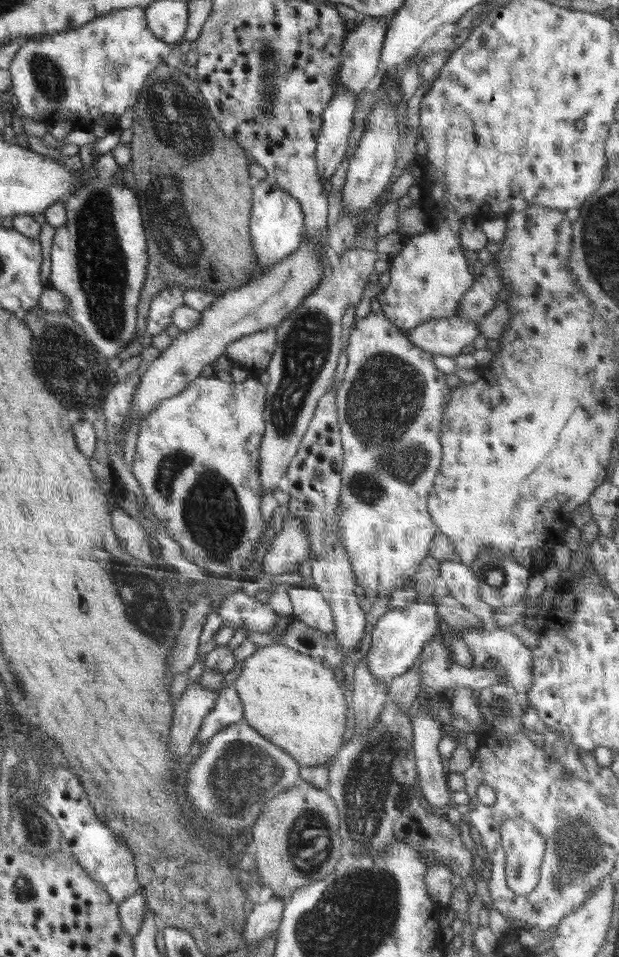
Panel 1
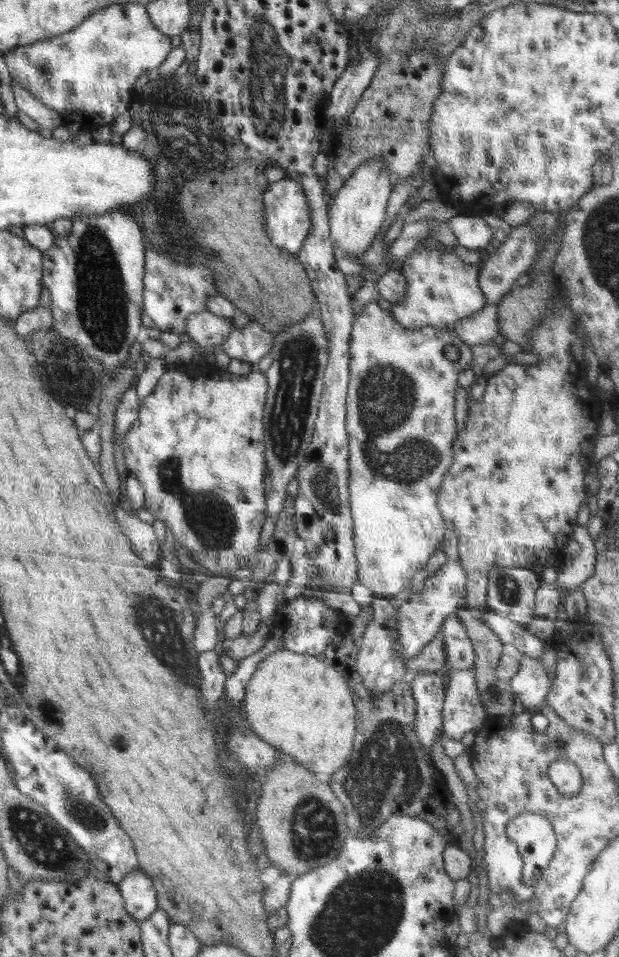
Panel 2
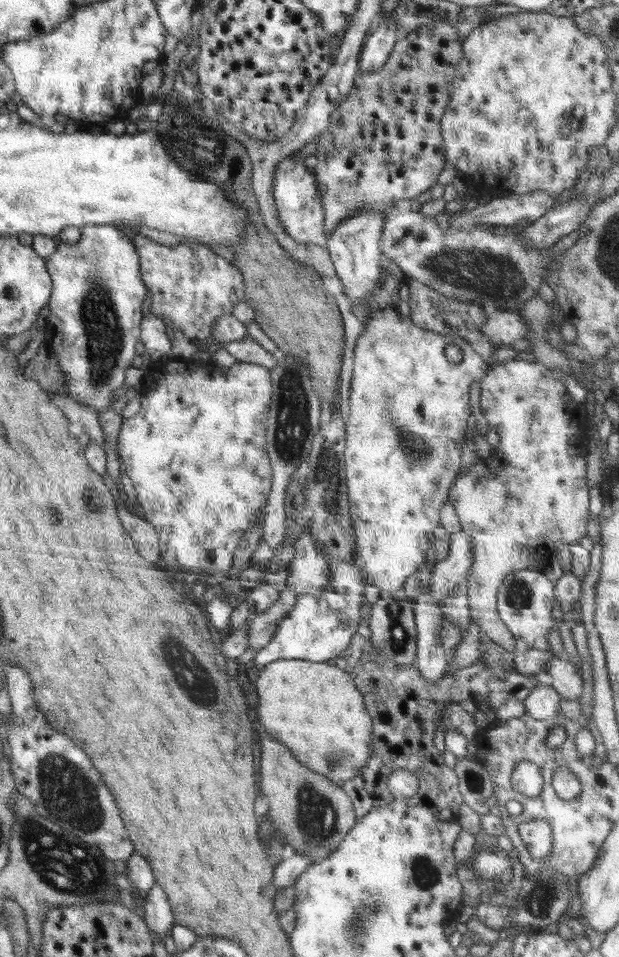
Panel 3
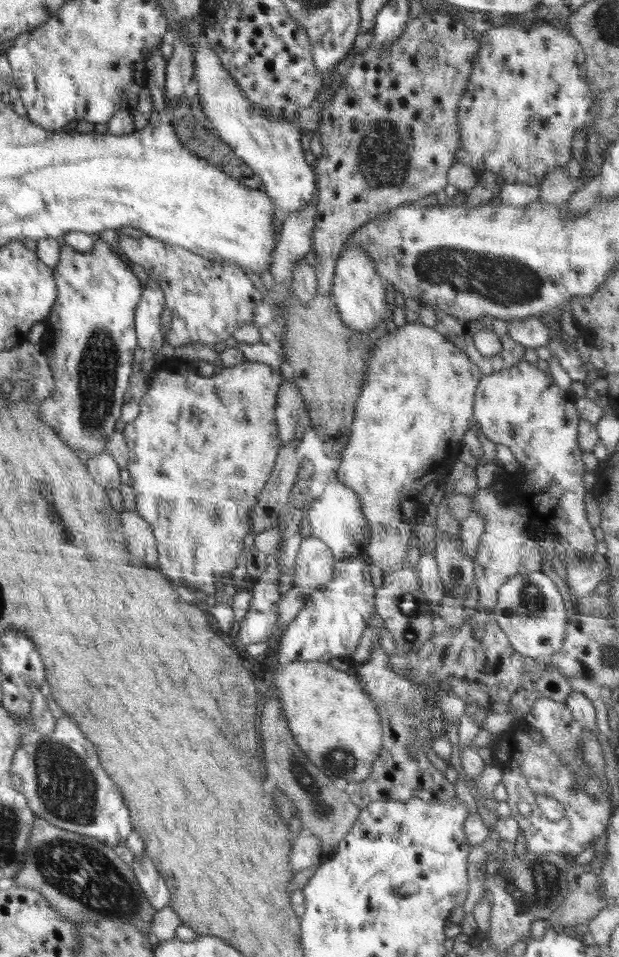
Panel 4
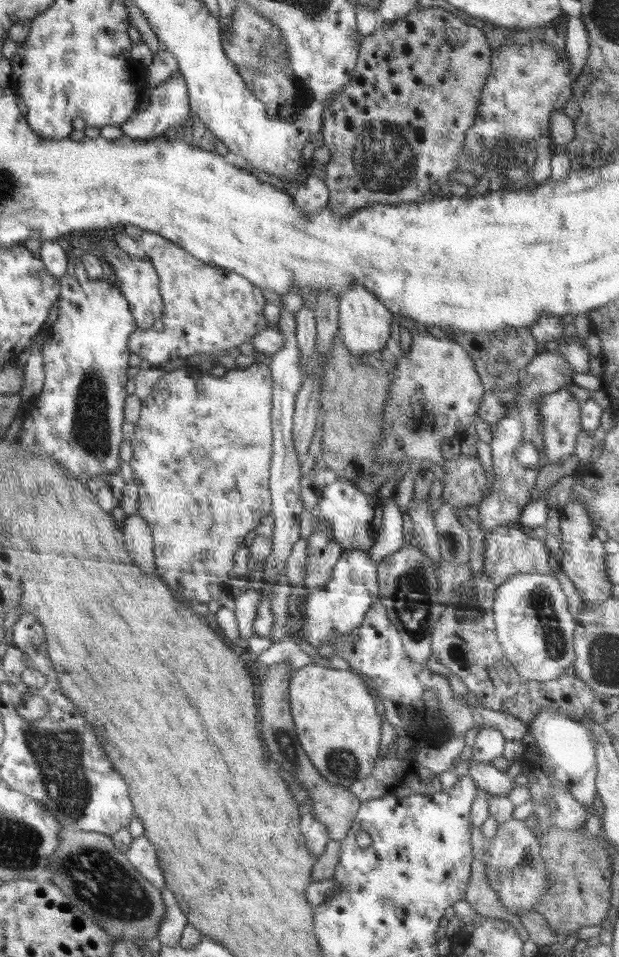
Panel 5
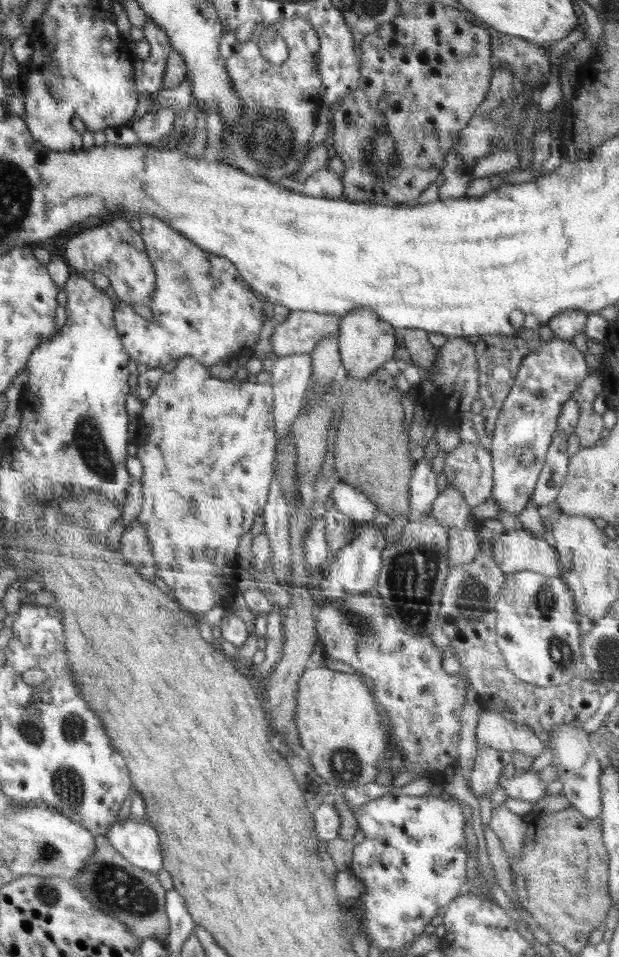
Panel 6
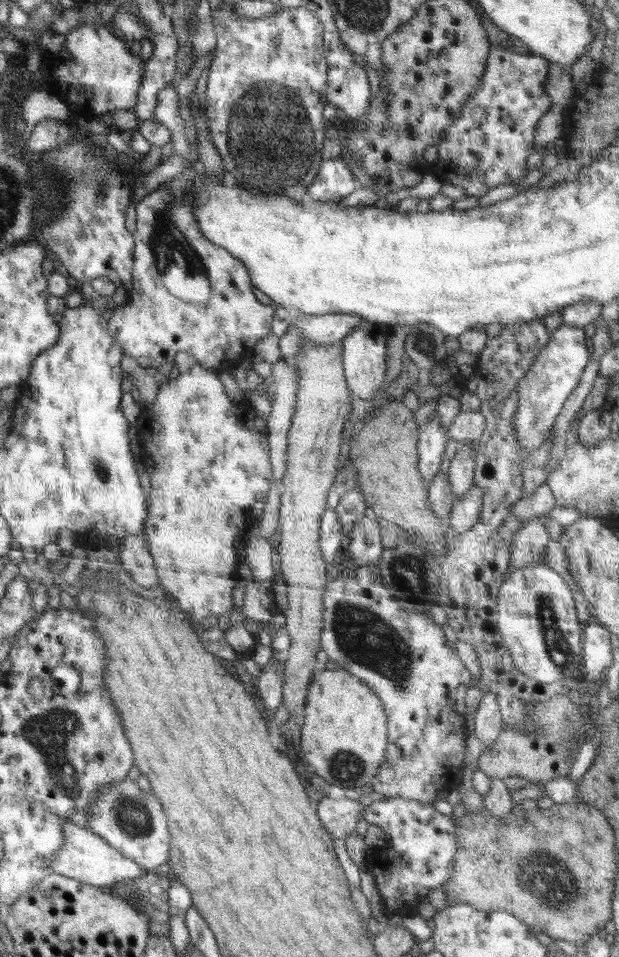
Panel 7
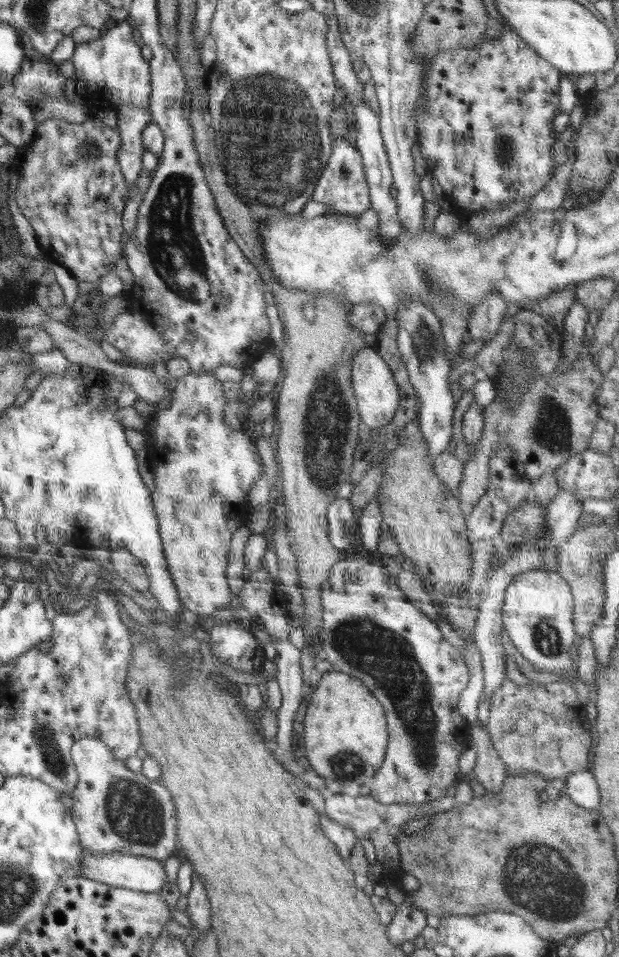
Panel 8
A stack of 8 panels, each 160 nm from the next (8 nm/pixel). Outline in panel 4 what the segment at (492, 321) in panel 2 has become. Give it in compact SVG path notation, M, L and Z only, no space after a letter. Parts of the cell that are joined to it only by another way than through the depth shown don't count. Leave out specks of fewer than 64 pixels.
M540 317L507 320L507 331L514 342L524 347L535 349L550 342L550 329L544 325Z

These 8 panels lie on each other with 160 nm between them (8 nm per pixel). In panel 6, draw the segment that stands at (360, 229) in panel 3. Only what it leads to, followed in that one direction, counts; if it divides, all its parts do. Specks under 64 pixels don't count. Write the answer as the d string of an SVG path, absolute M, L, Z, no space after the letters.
M354 309L342 315L339 334L336 337L341 356L342 373L356 380L370 378L370 374L382 367L384 362L393 358L397 347L395 327L378 318L378 315L374 314L371 309Z

